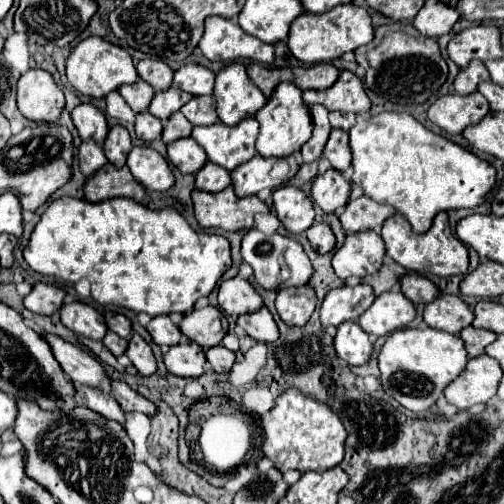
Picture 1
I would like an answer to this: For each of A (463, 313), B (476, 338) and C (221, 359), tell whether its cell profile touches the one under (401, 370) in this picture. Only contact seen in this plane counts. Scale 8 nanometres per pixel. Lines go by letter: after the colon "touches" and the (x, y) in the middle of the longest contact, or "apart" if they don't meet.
A: touches (444, 331)
B: touches (464, 344)
C: apart

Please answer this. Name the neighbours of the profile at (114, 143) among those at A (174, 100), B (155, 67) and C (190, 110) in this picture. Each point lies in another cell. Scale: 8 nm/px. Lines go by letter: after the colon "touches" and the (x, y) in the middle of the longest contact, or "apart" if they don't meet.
A: apart
B: apart
C: apart

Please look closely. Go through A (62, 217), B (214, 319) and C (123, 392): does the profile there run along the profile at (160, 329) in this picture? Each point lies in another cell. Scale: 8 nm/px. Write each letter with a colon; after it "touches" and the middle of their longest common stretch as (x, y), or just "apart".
A: touches (159, 314)
B: touches (181, 332)
C: apart

